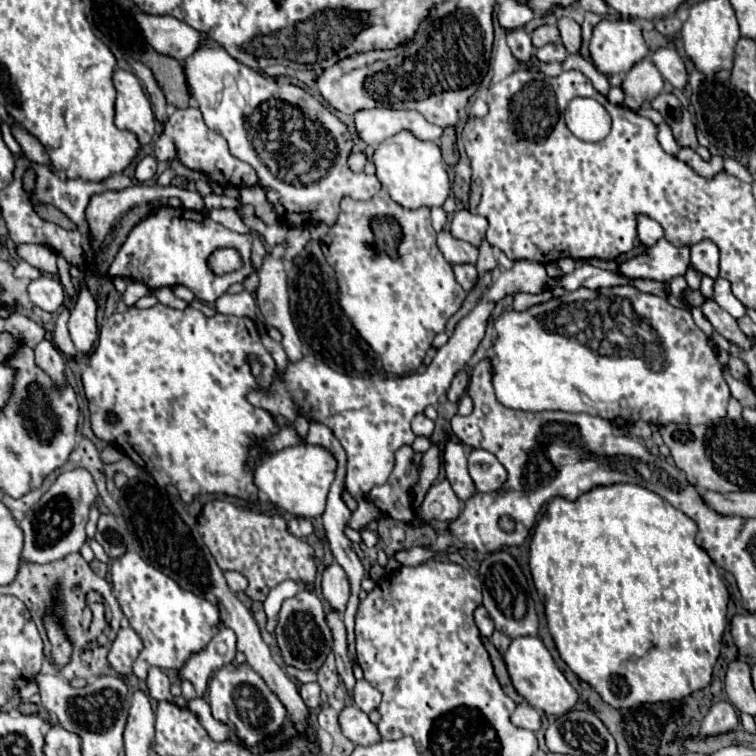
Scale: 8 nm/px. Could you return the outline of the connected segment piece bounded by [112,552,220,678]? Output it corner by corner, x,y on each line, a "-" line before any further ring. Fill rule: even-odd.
126,552
124,556
112,560
112,586
124,616
144,642
144,650
134,662
134,674
138,678
146,678
152,666
162,670
182,668
192,654
198,654
208,646
220,628
216,606
196,594
180,590
172,578
146,564
136,552

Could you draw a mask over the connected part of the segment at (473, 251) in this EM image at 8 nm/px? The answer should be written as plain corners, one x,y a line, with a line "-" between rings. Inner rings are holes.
442,230
438,232
438,248
442,250
444,258
450,262
450,264
464,264
464,262
470,262
470,264
476,264
476,258
478,258
478,248
464,242
464,240
458,240
450,234
450,230

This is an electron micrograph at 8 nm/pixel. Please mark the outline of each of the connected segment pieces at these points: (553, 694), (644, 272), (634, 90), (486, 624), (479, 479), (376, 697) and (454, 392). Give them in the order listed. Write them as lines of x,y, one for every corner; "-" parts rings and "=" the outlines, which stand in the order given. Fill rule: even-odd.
538,636
514,638
506,656
504,656
504,660
506,660
514,688
518,690
520,696
526,698
526,702
530,706
540,708
540,710
554,714
554,716
562,716
562,714
570,712
574,708
574,704
578,702
578,692
572,688
572,684
558,670
558,666
554,664
548,648
544,646
544,642
=
660,240
644,254
634,256
618,266
618,274
630,280
656,280
670,282
676,276
684,276
690,264
690,248
676,248
668,240
=
650,58
640,60
636,66
632,66
632,70
626,74
622,82
622,90
626,94
624,106
638,112
642,102
652,100
662,92
662,86
664,86
662,74
652,64
652,60
=
484,606
476,608
474,620
476,620
478,628
480,628
480,634
482,634
484,638
492,638
492,634
494,634
494,622
492,622
492,618
488,616
488,612
484,610
=
474,448
468,454
468,472
478,492
494,492
504,484
506,478
506,470
498,458
480,448
=
366,680
356,682
356,686
354,686
354,704
362,712
370,714
372,710
376,710
380,706
380,700
382,700
382,694
374,686
370,686
=
460,370
460,372
454,376
452,386
450,386
446,398
448,398
450,402
458,402
458,400
462,398
462,394
466,394
466,386
468,386
468,376
466,376
464,370

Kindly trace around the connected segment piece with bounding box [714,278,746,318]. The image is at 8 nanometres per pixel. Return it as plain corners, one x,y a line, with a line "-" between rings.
718,278
714,284
714,300
734,318
746,316
746,306
730,292
730,282
724,278

